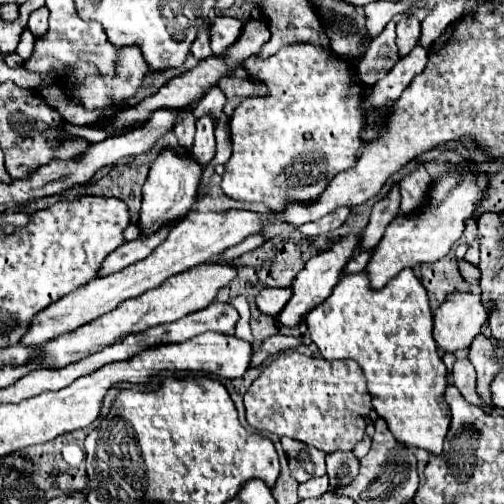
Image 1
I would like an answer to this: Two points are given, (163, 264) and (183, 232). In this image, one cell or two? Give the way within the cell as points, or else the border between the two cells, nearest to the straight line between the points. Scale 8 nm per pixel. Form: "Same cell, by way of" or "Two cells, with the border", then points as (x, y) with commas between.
Same cell, by way of (179, 250)

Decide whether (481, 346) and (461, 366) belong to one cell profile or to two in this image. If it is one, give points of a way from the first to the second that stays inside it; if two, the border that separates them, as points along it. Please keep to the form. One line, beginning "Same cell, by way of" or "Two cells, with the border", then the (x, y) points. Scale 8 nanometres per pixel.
Two cells, with the border (465, 356), (474, 364), (475, 372), (477, 373), (479, 396), (489, 408), (494, 409)

